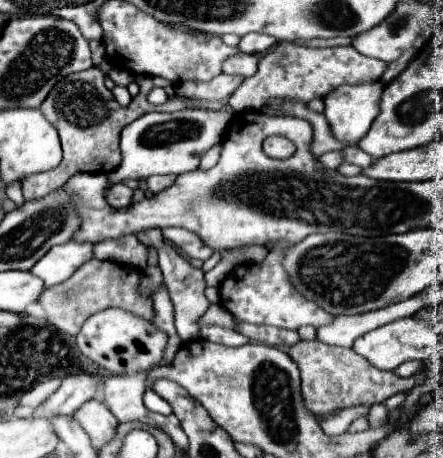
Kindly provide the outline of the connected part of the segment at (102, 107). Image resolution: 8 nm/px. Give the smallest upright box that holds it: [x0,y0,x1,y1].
[22,66,190,200]

